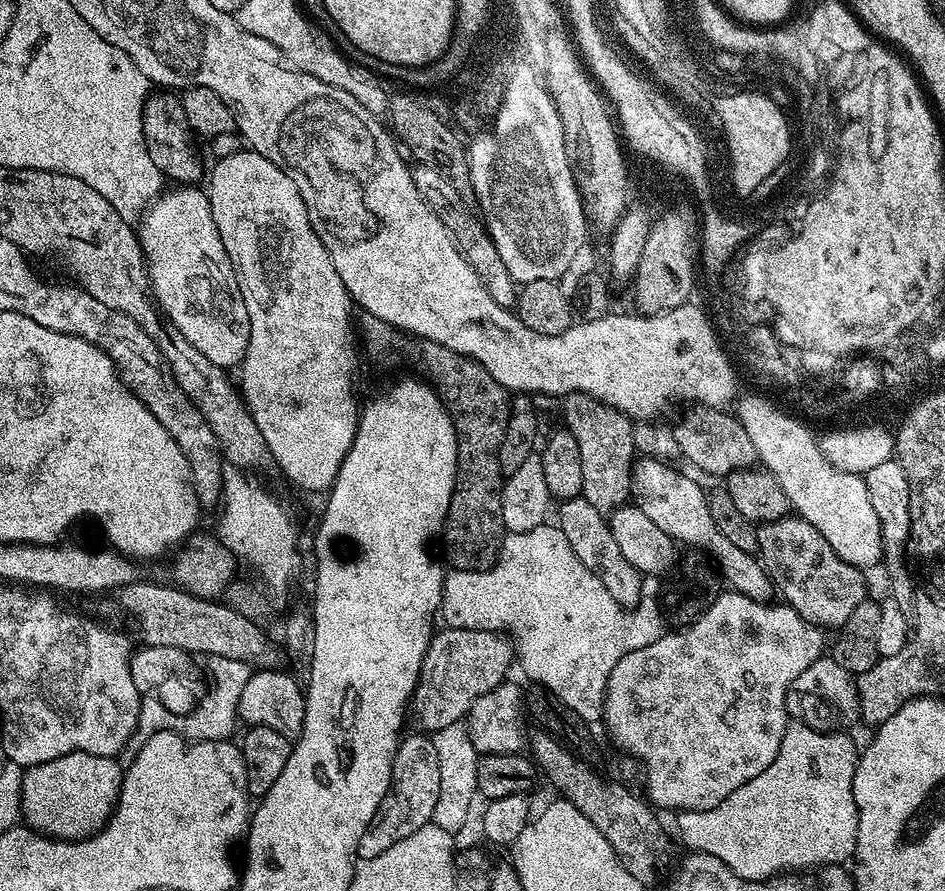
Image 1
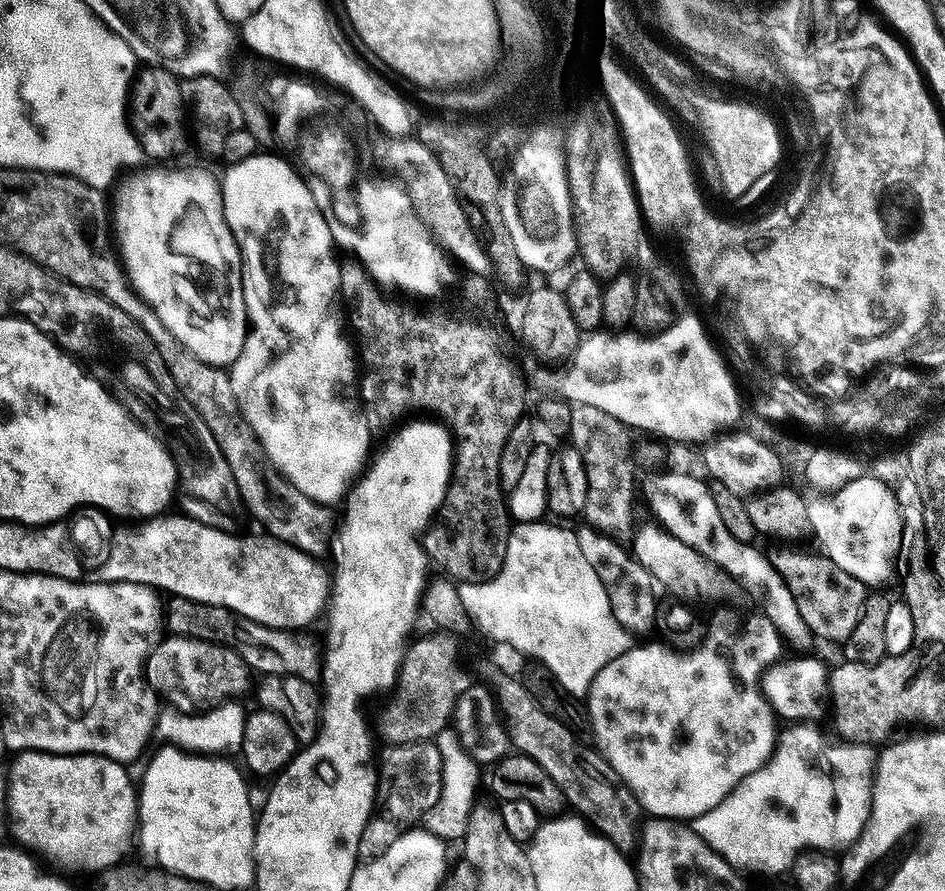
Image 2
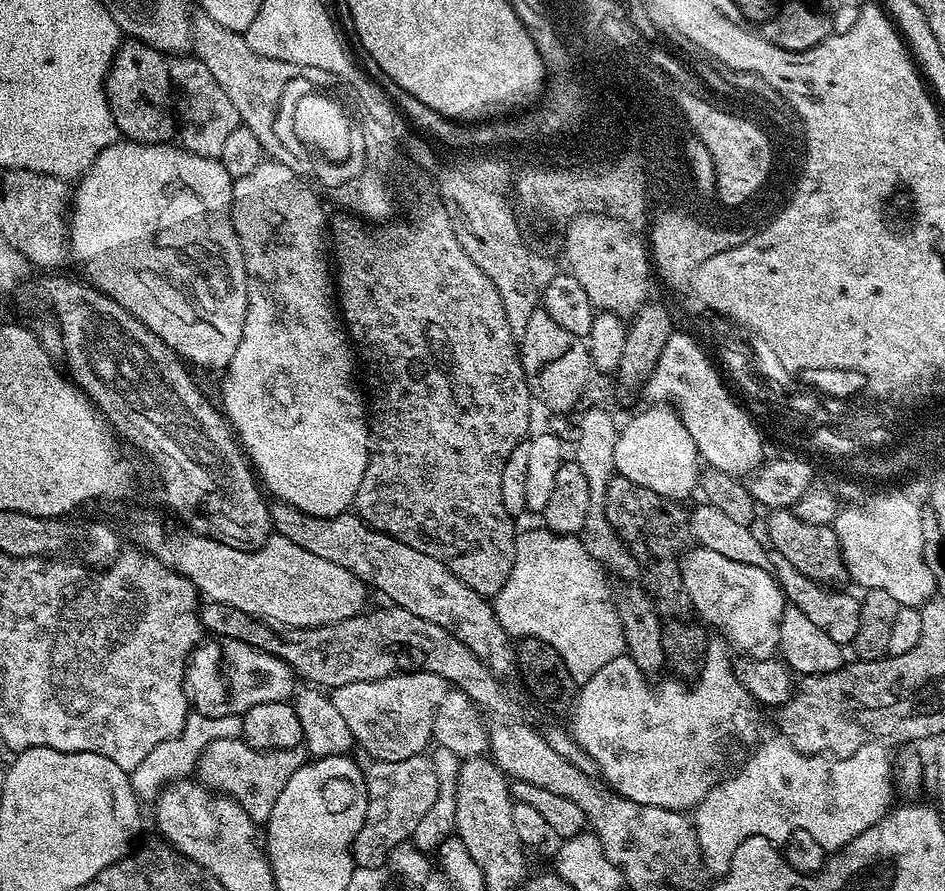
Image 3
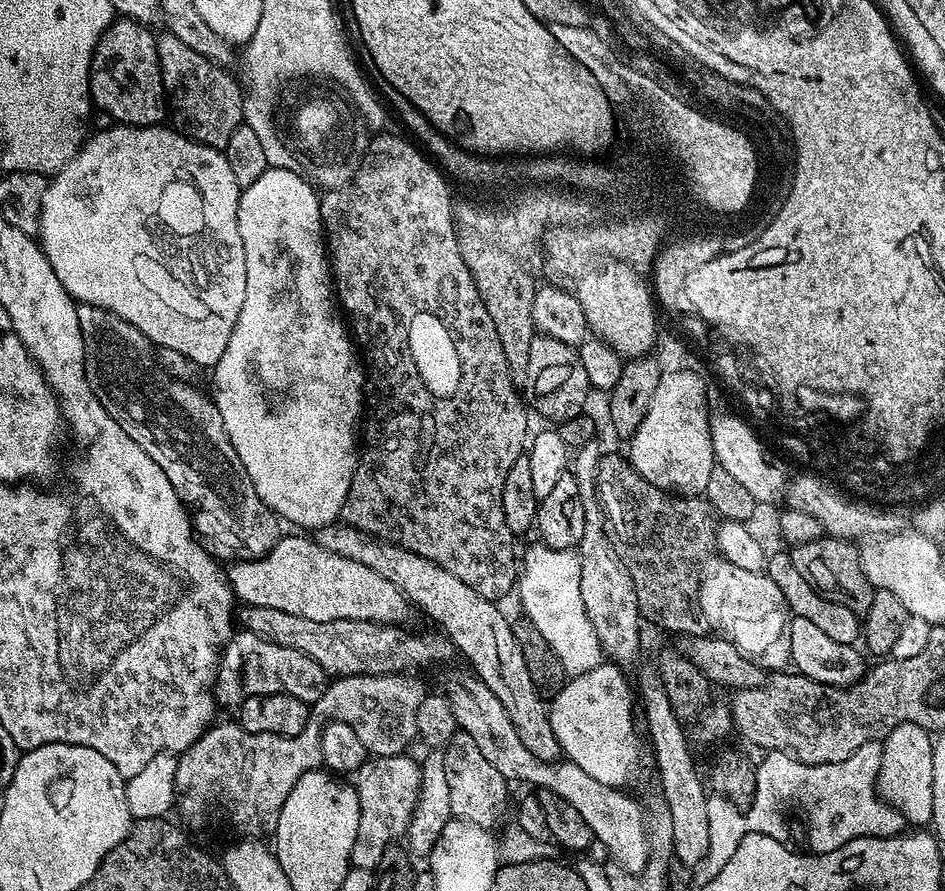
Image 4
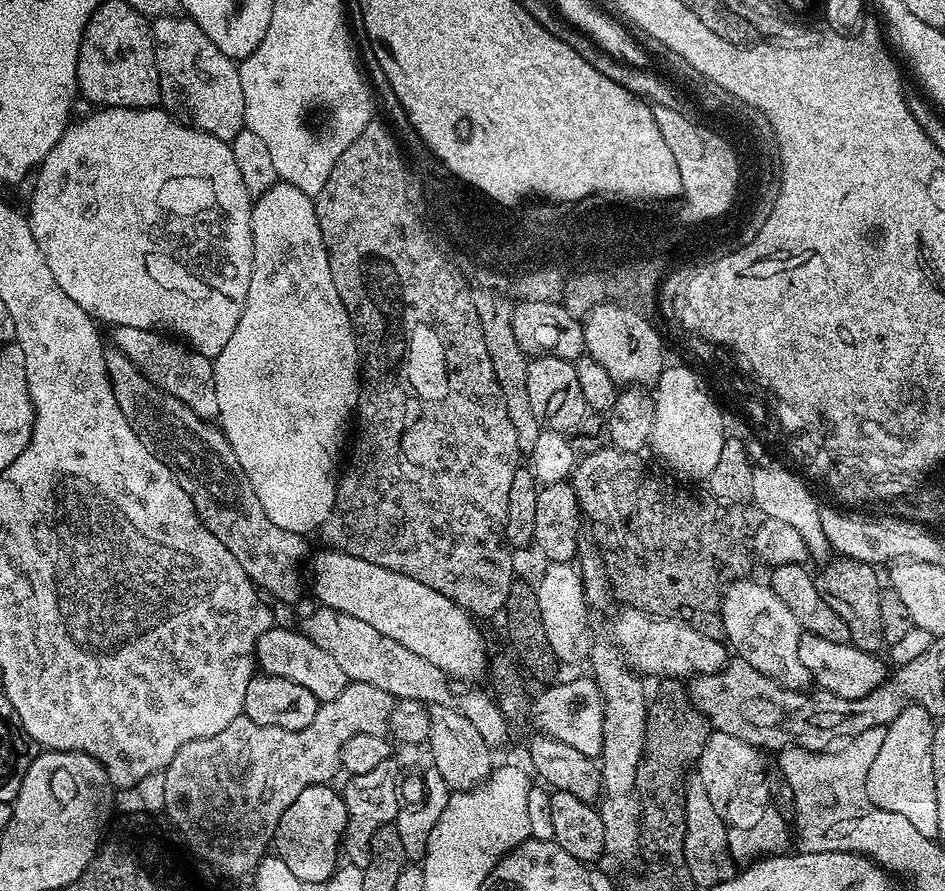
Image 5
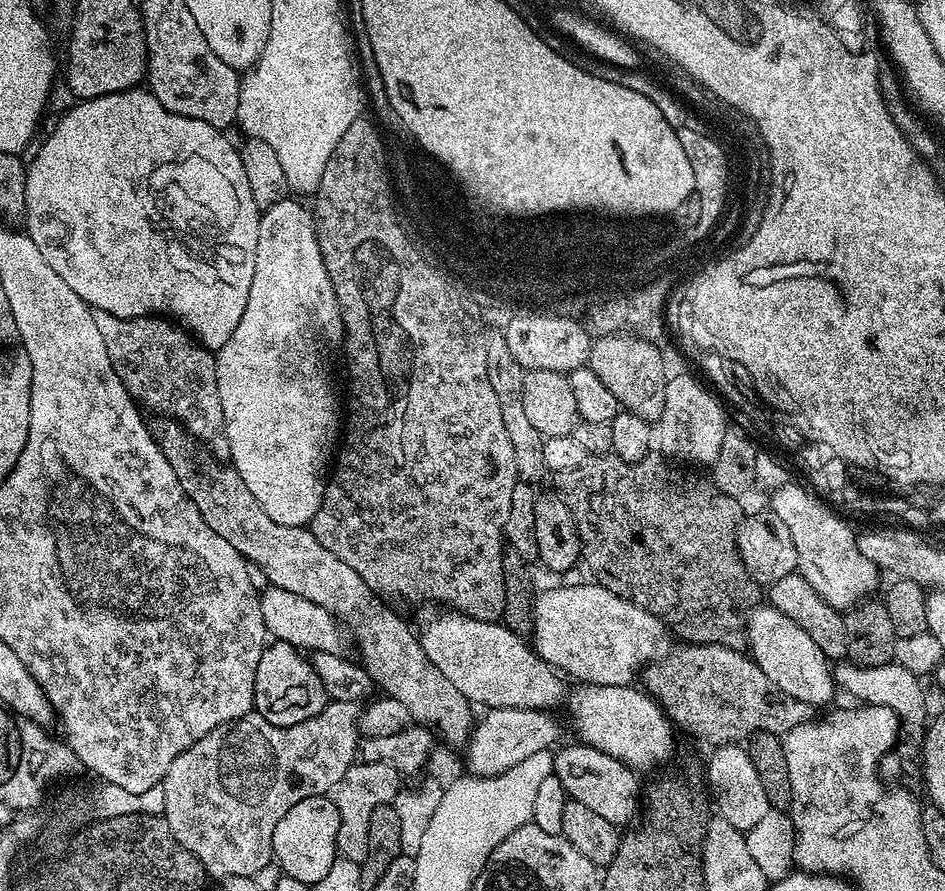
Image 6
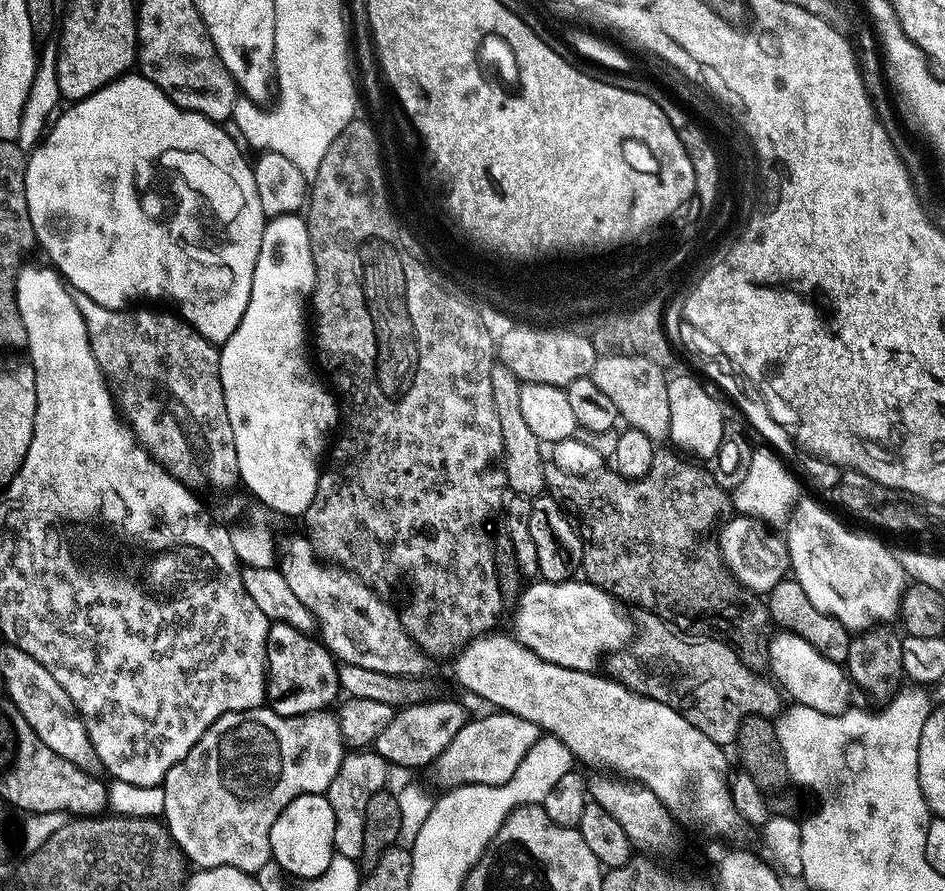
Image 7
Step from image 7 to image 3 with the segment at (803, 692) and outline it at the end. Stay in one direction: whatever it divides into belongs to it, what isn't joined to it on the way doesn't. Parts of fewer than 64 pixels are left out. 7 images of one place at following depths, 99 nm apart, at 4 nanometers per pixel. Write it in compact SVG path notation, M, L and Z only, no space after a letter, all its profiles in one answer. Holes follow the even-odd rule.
M696 546L689 556L688 554L689 552L683 557L680 574L691 607L701 616L699 619L705 625L713 624L714 627L721 628L732 639L733 649L741 648L744 651L741 653L755 654L760 658L771 657L777 651L780 642L780 623L786 607L784 592L771 572L767 568L734 562L726 558L726 554L718 554L718 550L710 550L703 546Z

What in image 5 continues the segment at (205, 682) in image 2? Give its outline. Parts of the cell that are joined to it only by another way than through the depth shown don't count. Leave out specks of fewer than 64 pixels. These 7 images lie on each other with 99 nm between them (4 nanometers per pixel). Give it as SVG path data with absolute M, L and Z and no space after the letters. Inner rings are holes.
M279 626L268 628L256 639L254 660L261 673L278 678L290 678L290 682L306 686L306 690L314 694L317 702L338 698L338 694L342 694L342 690L346 690L350 683L342 666L338 666L338 662L334 662L334 658L330 658L330 654L326 654L322 646L318 646L298 630L290 632Z

